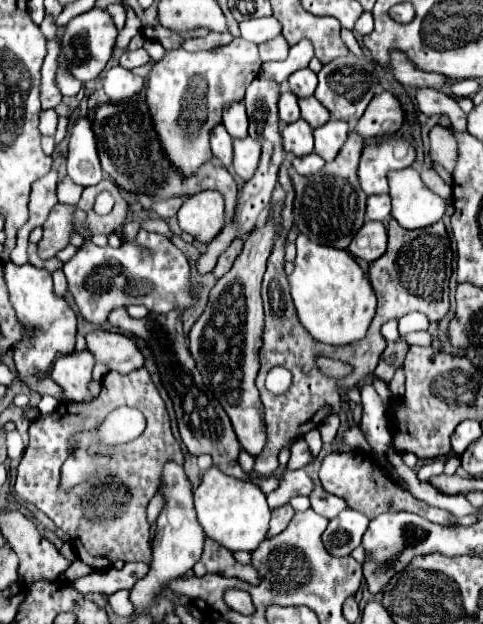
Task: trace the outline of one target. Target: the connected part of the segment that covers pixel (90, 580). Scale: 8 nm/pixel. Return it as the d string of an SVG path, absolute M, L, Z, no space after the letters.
M131 562L131 564L125 564L121 570L107 568L103 572L91 572L87 576L81 576L71 582L71 588L75 588L81 594L87 594L87 592L113 594L123 588L131 590L137 580L147 576L147 572L149 572L149 564Z

